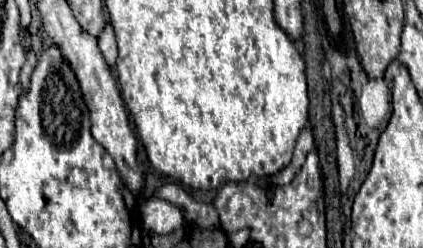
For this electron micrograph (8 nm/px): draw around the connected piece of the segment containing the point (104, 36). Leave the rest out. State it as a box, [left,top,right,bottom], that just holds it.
[99,22,117,66]

